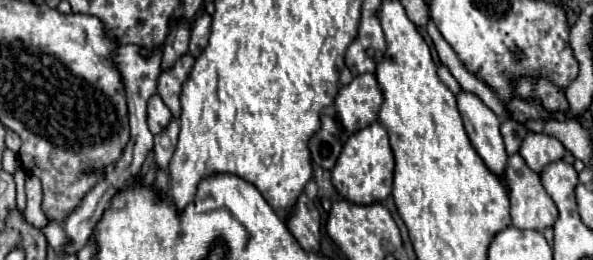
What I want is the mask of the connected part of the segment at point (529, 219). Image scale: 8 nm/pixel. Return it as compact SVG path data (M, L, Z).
M516 153L508 157L508 169L504 175L510 189L512 225L518 229L544 231L558 219L558 209L552 197L544 191L540 177L524 163Z

